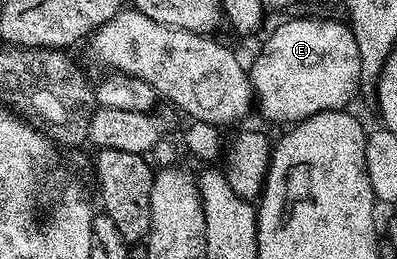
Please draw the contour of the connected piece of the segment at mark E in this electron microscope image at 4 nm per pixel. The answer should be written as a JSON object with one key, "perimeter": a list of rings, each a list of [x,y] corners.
{"perimeter":[[[288,18],[269,37],[265,40],[265,45],[261,48],[261,53],[253,60],[253,68],[248,69],[249,81],[253,83],[253,95],[255,97],[256,107],[261,107],[261,112],[273,124],[285,124],[292,126],[300,124],[306,116],[314,116],[320,112],[340,112],[350,107],[349,103],[353,98],[357,98],[361,86],[361,63],[359,62],[359,46],[355,46],[355,34],[348,23],[339,20],[310,20],[308,18]]]}

